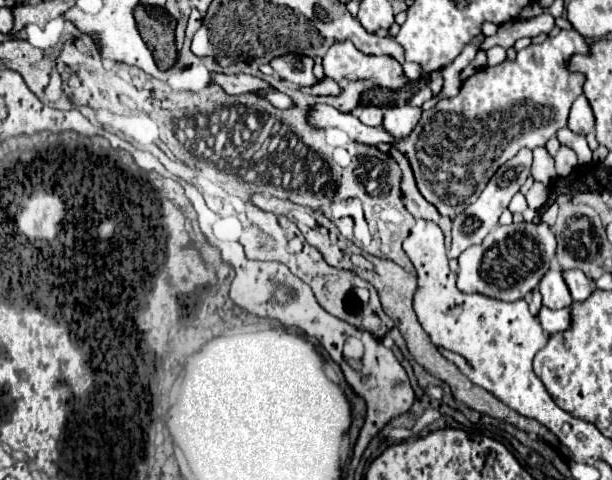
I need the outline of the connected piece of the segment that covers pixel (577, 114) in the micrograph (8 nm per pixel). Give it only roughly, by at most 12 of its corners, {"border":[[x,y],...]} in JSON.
{"border":[[583,94],[573,102],[567,126],[571,132],[593,130],[595,116]]}

